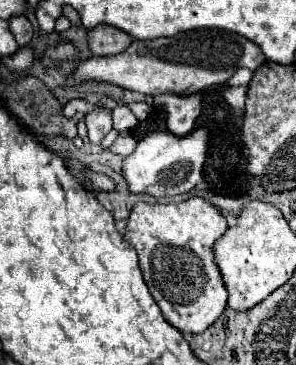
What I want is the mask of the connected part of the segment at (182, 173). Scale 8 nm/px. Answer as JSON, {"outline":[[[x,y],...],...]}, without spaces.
{"outline":[[[200,126],[184,138],[172,132],[150,132],[138,142],[138,148],[124,160],[122,172],[130,192],[148,192],[152,196],[176,196],[194,190],[204,180],[204,164],[208,158],[212,132]]]}

